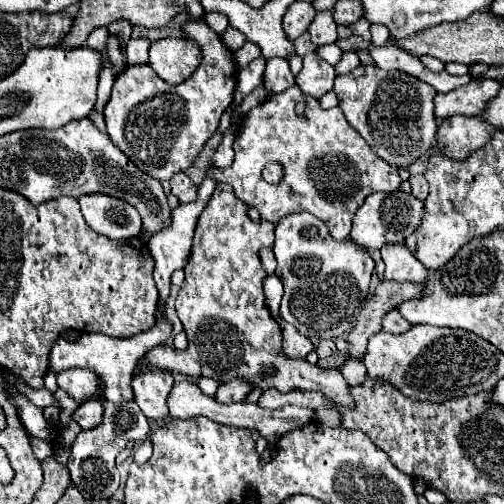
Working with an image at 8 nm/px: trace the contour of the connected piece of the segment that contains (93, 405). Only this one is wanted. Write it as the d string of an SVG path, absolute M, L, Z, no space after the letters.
M89 400L89 402L83 402L79 404L79 408L75 410L73 414L73 420L81 426L82 429L92 429L93 426L99 426L101 424L101 418L103 418L103 404L99 400Z

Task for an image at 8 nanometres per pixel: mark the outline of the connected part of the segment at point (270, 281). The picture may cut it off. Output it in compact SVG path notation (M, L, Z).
M267 276L263 280L263 292L265 292L265 304L271 310L273 318L279 318L279 302L283 296L283 284L275 276Z

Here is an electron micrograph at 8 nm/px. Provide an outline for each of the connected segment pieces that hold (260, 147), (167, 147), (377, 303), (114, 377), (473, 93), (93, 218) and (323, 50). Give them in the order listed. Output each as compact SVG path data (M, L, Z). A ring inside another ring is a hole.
M299 86L273 94L249 110L235 136L233 150L235 160L229 168L207 168L205 176L229 184L235 196L257 208L267 222L277 224L289 214L309 212L327 224L333 240L345 240L349 236L351 218L369 194L401 188L397 168L373 154L357 130L349 126L341 108L323 110L319 100L301 94ZM299 102L305 102L303 116L295 114ZM269 162L285 166L285 188L275 188L261 178L261 170Z
M189 18L182 26L187 39L194 40L201 48L201 66L197 72L187 78L183 84L171 86L157 78L153 74L153 68L149 64L139 64L139 66L127 66L121 74L117 74L113 90L111 90L111 100L105 106L105 126L107 134L111 136L113 144L123 150L123 154L139 166L145 174L157 178L157 180L169 180L175 172L187 170L203 144L209 140L209 136L217 130L221 114L229 108L233 102L233 92L235 92L235 64L233 64L233 54L229 48L223 44L221 36L215 34L203 20Z
M381 282L375 290L375 294L369 298L369 302L359 312L355 326L351 328L347 342L349 352L357 358L363 358L367 350L367 340L371 334L377 334L381 330L381 318L393 310L403 300L419 298L425 286L417 286L415 282Z
M159 302L157 322L153 328L139 332L135 336L129 336L129 338L111 338L105 334L81 334L81 338L77 342L67 342L67 340L59 338L59 342L55 344L55 348L49 354L49 366L53 368L53 372L61 372L61 370L69 370L69 368L89 368L105 380L105 400L107 402L113 402L113 404L133 402L135 398L133 398L133 388L129 386L129 382L131 382L137 362L151 348L163 345L171 336L171 330L173 330L173 324L165 316L165 304Z
M487 76L471 78L467 86L435 96L435 116L451 118L453 114L481 114L481 110L485 110L485 102L497 96L497 90L501 90L501 80Z
M85 194L79 198L79 206L85 222L97 234L113 240L139 236L141 218L131 204L105 194Z
M327 44L327 46L321 46L321 48L317 48L317 54L325 60L325 62L329 62L331 66L335 66L337 62L339 62L339 58L341 58L341 48L337 48L337 44Z

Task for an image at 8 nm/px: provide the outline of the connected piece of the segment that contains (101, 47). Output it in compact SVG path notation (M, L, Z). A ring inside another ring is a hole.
M97 28L97 30L93 30L89 34L87 46L93 48L93 50L99 50L99 52L105 52L105 40L107 40L107 36L109 36L107 28Z

